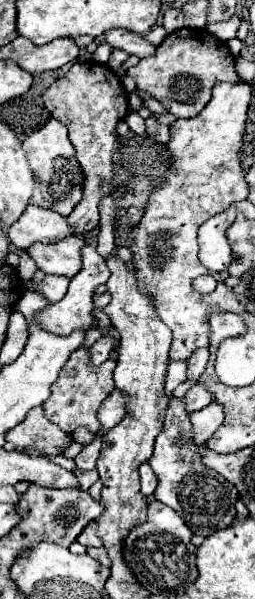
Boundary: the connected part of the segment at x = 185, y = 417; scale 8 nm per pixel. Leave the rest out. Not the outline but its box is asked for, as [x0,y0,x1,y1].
[148,399,238,537]

